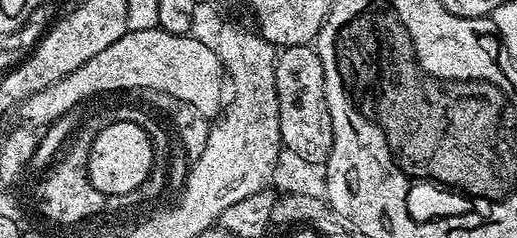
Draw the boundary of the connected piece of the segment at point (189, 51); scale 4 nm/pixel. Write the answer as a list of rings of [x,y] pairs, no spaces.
[[[158,27],[143,31],[127,31],[125,35],[120,37],[120,41],[112,41],[112,45],[108,45],[108,49],[96,53],[96,57],[92,57],[92,61],[84,61],[84,65],[80,65],[80,69],[76,69],[72,73],[68,73],[68,77],[56,81],[56,85],[48,85],[48,89],[24,100],[20,105],[20,112],[22,111],[23,117],[26,118],[23,120],[30,125],[54,123],[57,119],[64,118],[77,103],[82,103],[85,99],[100,94],[101,91],[134,91],[137,87],[142,93],[148,89],[172,93],[172,97],[192,105],[192,109],[196,109],[201,115],[217,116],[224,107],[222,63],[218,60],[217,50],[211,44],[209,47],[208,44],[201,43],[200,40],[194,38],[193,34],[177,35],[163,31]]]

